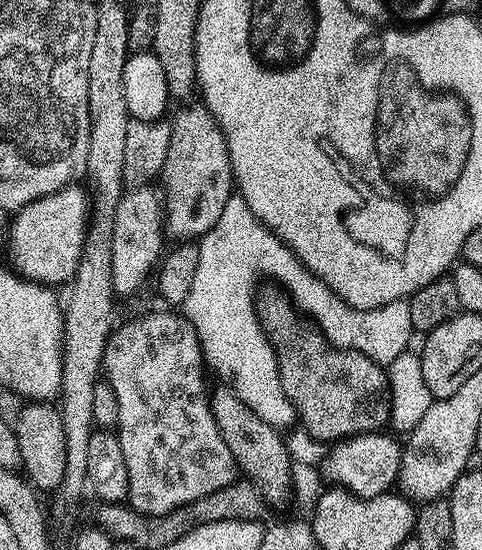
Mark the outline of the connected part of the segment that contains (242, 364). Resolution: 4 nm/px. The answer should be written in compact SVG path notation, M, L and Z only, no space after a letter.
M231 194L228 205L224 205L224 213L220 213L220 221L208 229L208 233L197 240L200 253L200 265L196 265L196 278L192 280L192 289L188 297L180 305L184 312L184 318L196 329L198 340L202 343L204 359L211 368L218 370L219 380L229 381L233 391L260 417L268 421L268 425L279 429L290 429L295 426L296 416L292 401L284 393L284 385L280 383L278 372L278 355L274 351L274 344L262 329L262 322L258 320L258 308L256 306L256 291L254 286L261 275L267 275L275 279L277 286L284 289L285 294L294 300L295 307L303 316L309 317L316 324L319 331L325 335L326 340L334 347L343 347L346 351L359 351L368 356L372 361L389 365L396 361L396 357L407 354L410 343L410 335L415 334L412 325L412 309L406 299L397 299L388 305L380 305L376 309L364 309L357 311L352 305L348 305L335 291L328 289L320 277L316 277L298 258L292 253L287 243L276 238L272 232L248 209L248 205L241 195Z

